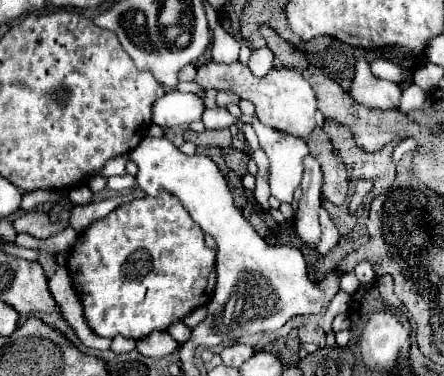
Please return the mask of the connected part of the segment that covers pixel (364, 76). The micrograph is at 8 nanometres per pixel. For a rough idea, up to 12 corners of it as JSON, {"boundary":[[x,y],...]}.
{"boundary":[[354,48],[352,96],[364,106],[398,108],[400,88],[374,80],[366,50]]}

